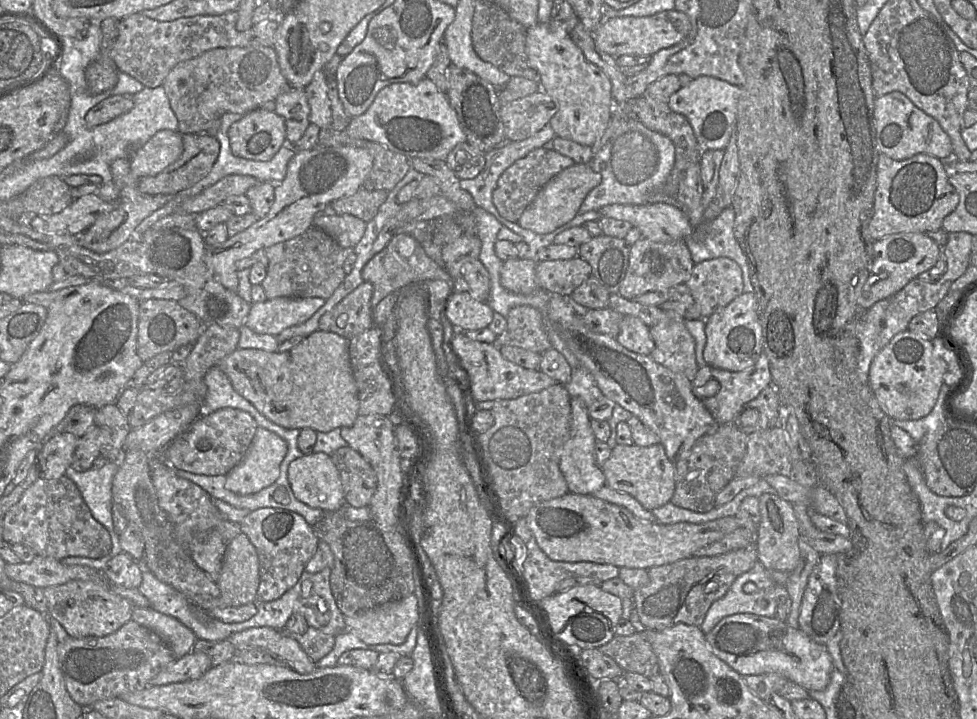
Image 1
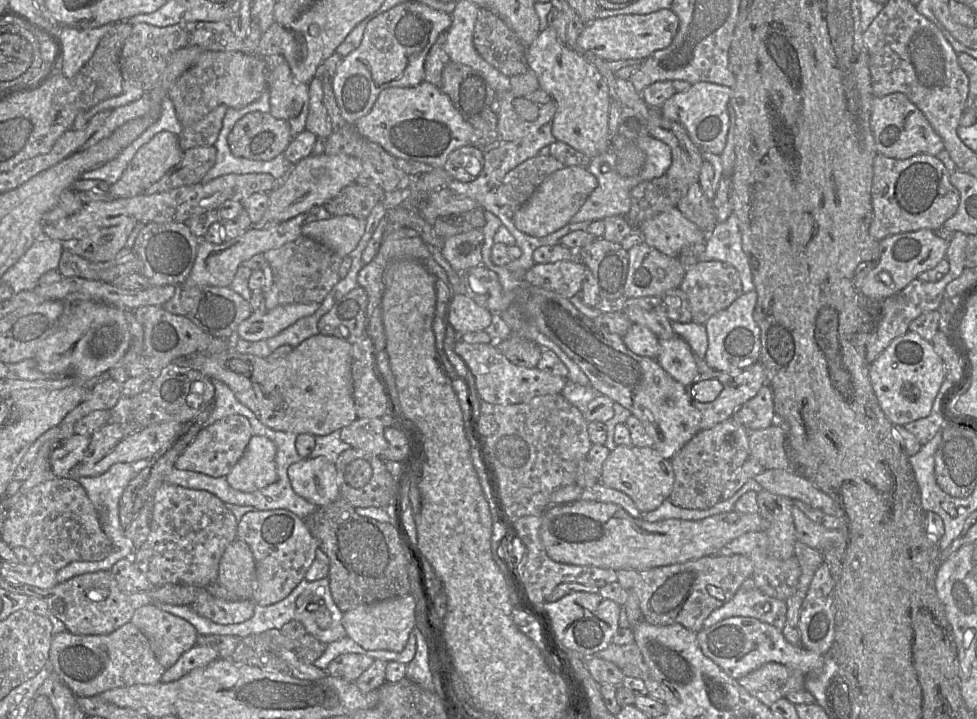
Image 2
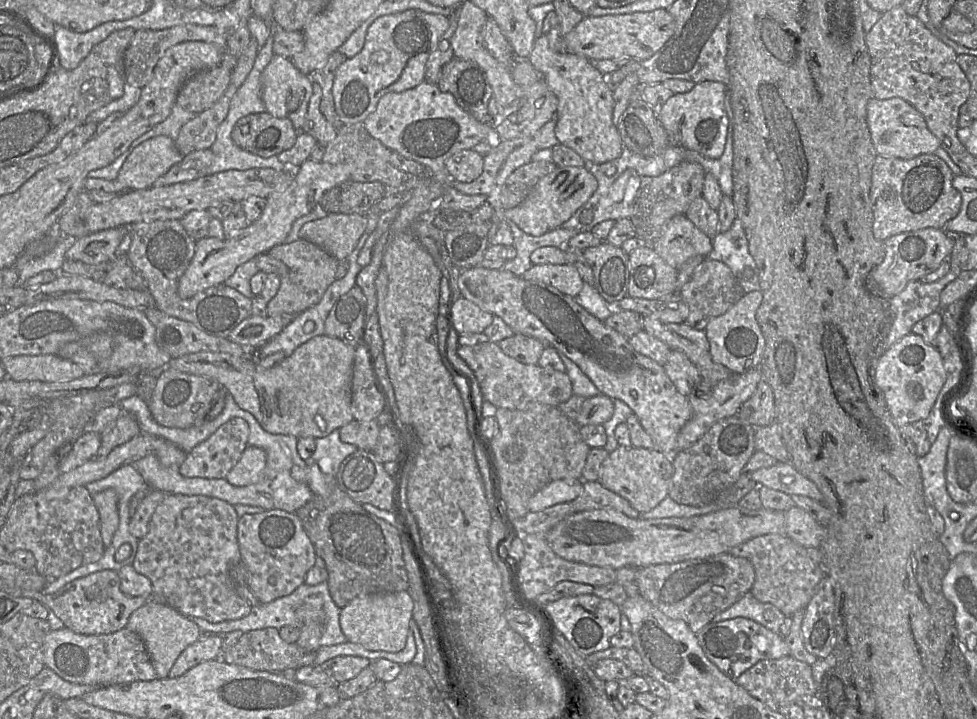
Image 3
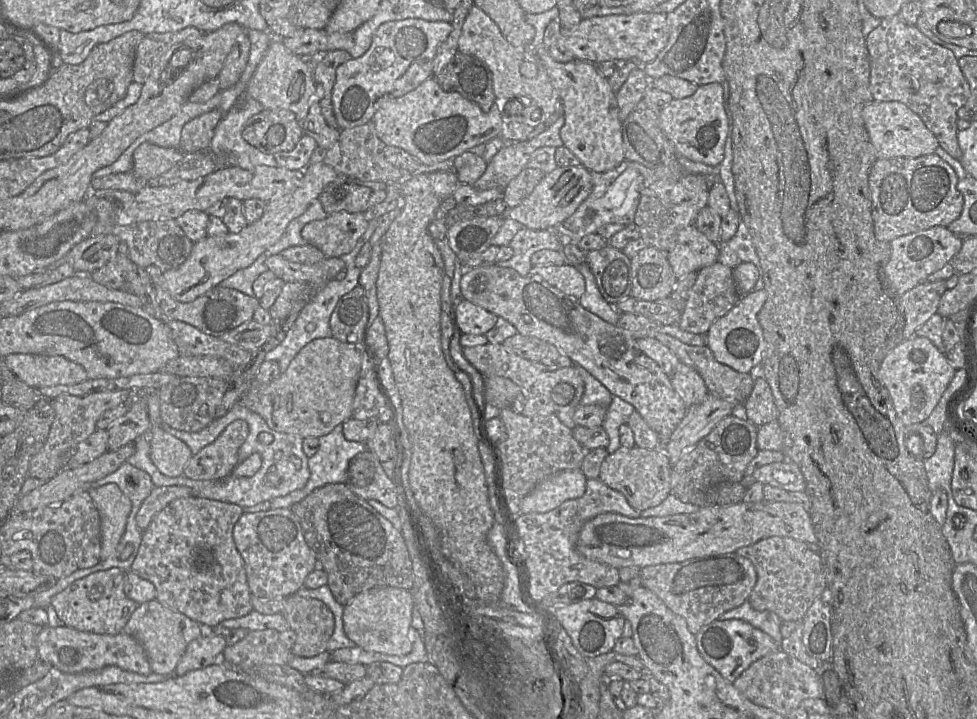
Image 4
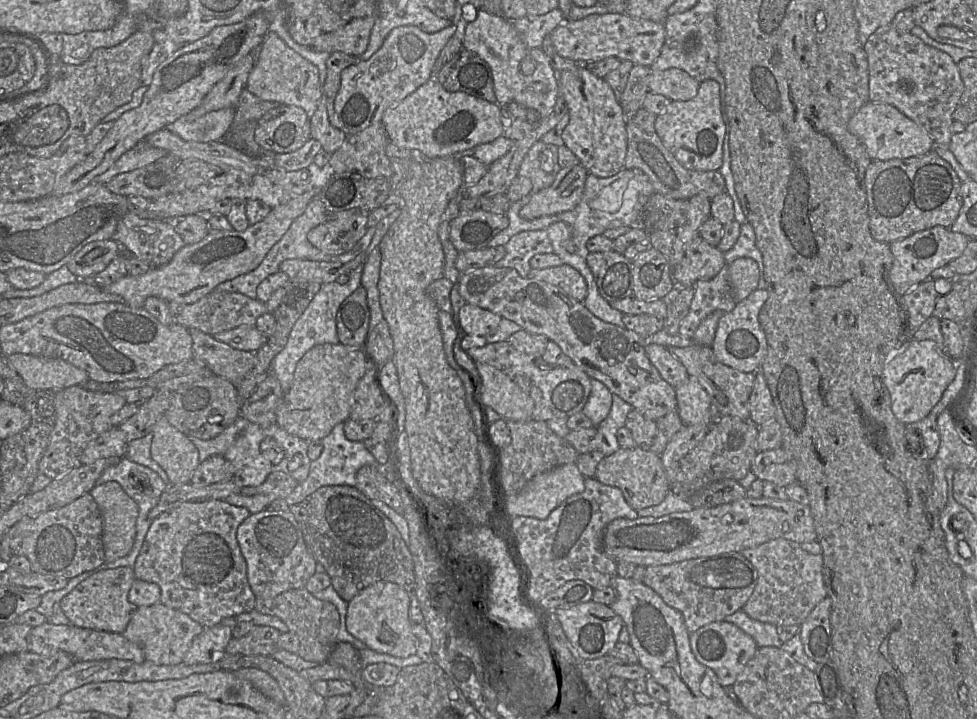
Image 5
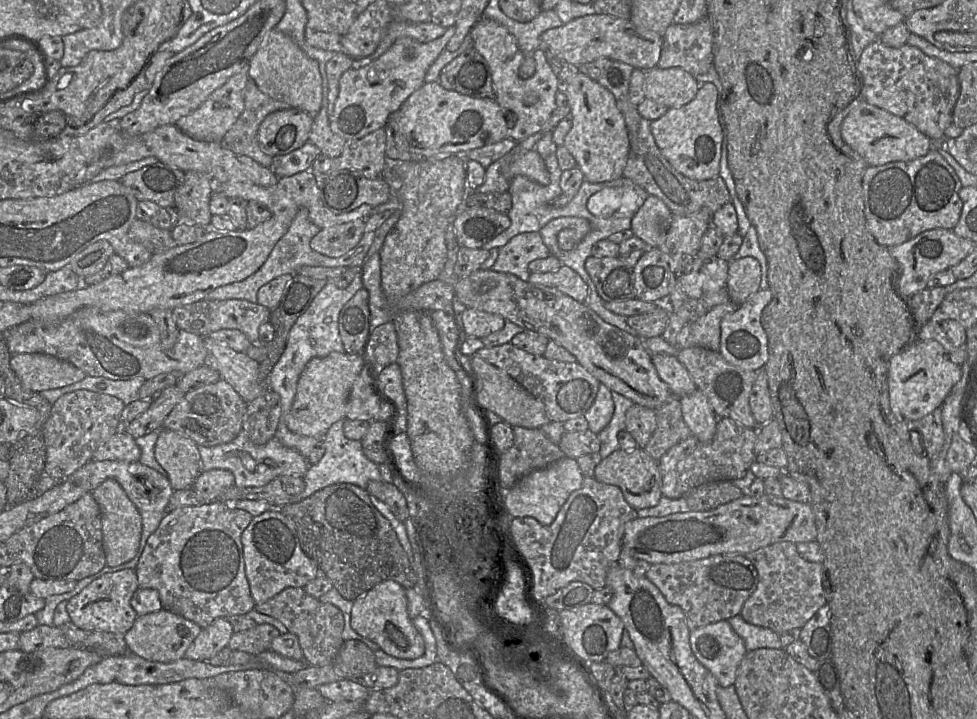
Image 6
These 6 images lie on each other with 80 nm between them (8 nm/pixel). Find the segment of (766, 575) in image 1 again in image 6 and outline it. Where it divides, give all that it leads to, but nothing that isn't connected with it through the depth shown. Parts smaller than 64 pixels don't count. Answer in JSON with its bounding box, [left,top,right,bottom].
[727,614,782,652]

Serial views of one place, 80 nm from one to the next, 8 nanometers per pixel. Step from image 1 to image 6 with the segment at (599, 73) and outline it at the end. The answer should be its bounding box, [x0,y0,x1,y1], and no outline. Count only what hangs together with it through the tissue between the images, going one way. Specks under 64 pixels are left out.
[564,72,630,183]

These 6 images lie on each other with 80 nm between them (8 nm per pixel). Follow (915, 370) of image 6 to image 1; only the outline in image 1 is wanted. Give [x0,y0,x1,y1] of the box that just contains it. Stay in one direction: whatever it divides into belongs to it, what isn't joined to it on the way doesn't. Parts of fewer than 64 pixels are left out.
[869,329,946,420]

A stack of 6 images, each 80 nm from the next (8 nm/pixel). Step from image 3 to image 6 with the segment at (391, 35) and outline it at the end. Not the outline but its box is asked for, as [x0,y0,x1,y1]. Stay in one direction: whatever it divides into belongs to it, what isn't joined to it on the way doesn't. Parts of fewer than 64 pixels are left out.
[330,25,456,140]

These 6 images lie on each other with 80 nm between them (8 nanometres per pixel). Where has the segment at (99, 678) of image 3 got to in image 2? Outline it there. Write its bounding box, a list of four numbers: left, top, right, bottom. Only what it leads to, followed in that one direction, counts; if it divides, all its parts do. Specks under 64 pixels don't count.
[49,622,165,697]

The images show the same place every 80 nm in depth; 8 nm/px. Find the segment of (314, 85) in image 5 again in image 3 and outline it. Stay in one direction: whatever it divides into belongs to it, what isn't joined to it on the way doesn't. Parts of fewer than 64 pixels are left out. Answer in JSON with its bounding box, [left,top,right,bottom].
[261,55,313,131]

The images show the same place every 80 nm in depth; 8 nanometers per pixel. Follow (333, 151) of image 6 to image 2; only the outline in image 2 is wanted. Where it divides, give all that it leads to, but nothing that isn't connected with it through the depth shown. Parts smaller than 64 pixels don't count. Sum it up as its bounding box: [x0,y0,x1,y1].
[306,77,333,139]

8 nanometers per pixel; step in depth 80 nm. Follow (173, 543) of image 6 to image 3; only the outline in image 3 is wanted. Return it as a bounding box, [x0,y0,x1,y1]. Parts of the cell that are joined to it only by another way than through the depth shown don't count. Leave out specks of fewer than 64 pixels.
[133,493,252,623]

